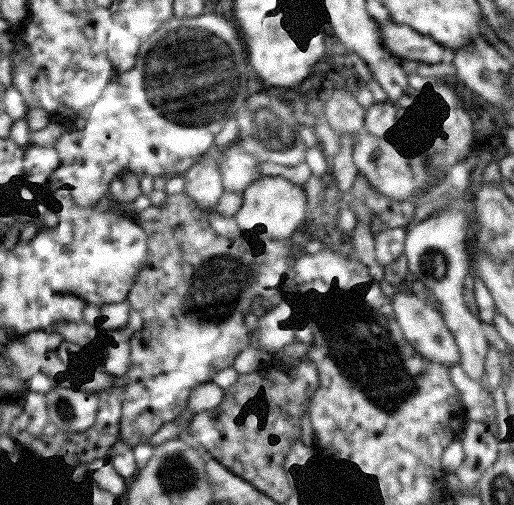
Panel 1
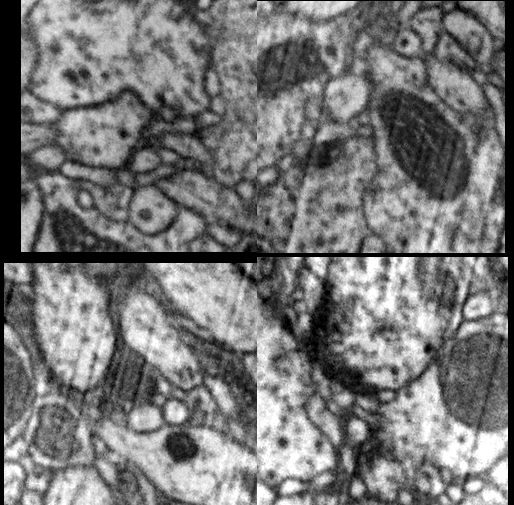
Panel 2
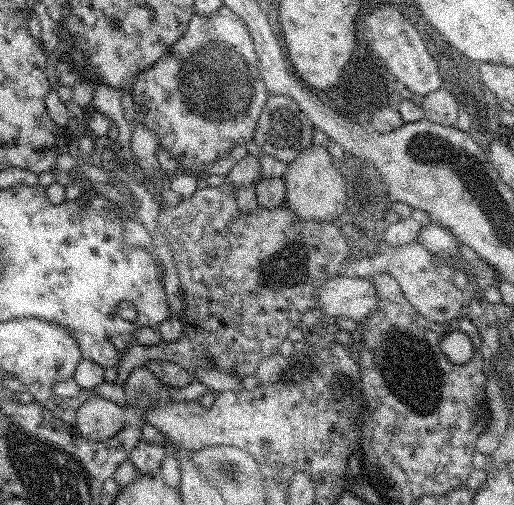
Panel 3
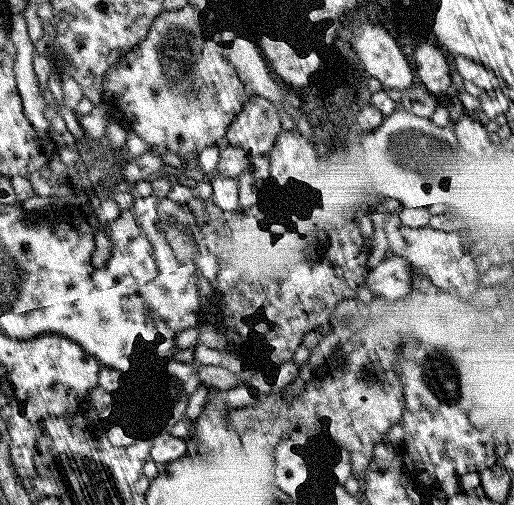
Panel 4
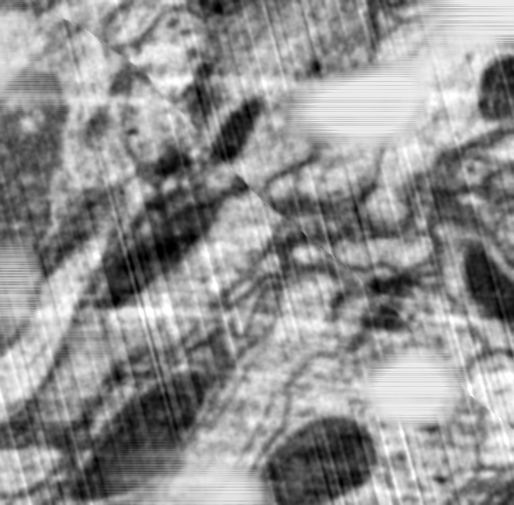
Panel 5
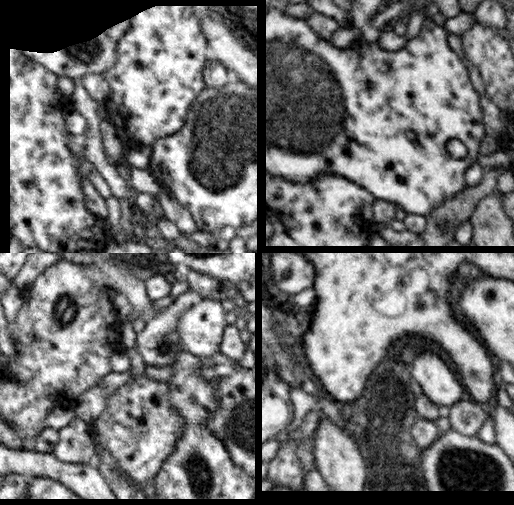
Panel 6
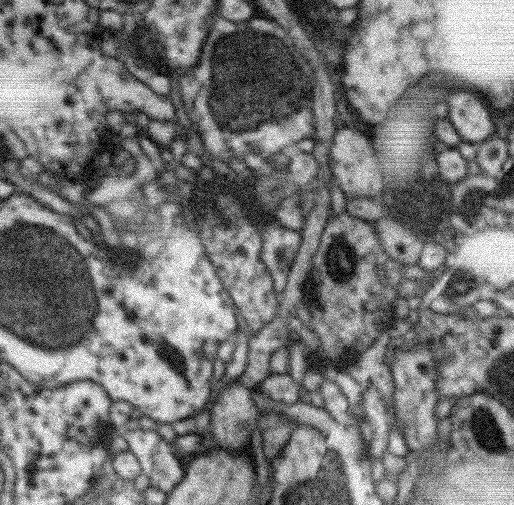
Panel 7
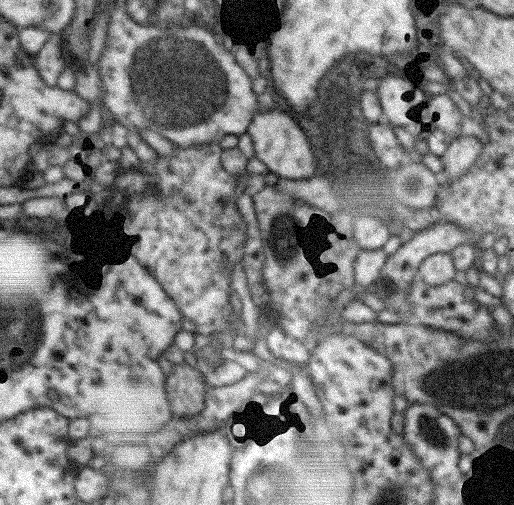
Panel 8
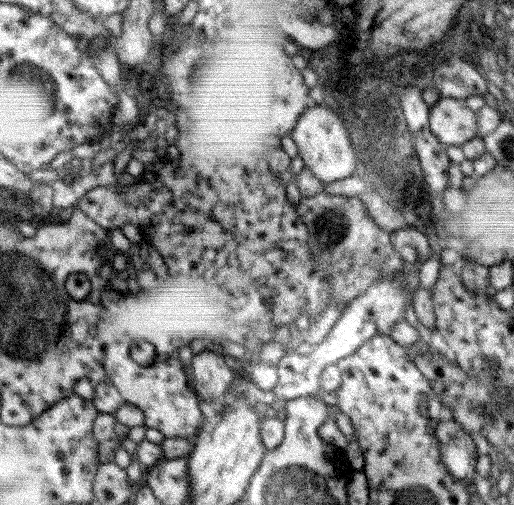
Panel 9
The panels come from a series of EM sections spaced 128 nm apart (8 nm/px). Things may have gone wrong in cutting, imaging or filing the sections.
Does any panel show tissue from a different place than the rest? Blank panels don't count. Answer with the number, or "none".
5

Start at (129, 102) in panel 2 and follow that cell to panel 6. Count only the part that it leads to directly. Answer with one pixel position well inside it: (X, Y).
(317, 227)

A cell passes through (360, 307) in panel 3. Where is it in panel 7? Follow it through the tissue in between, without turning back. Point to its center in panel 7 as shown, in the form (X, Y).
(462, 278)

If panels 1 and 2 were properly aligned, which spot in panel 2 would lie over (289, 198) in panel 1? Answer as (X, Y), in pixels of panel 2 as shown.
(87, 502)

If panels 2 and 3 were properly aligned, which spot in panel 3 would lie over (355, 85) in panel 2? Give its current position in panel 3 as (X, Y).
(337, 300)

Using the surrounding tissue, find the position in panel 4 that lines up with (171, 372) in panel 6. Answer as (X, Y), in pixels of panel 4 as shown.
(421, 296)

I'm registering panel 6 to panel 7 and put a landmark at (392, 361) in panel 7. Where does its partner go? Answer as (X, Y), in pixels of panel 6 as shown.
(107, 424)

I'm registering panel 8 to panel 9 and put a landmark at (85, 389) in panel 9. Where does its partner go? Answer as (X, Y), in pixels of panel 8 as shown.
(55, 393)

